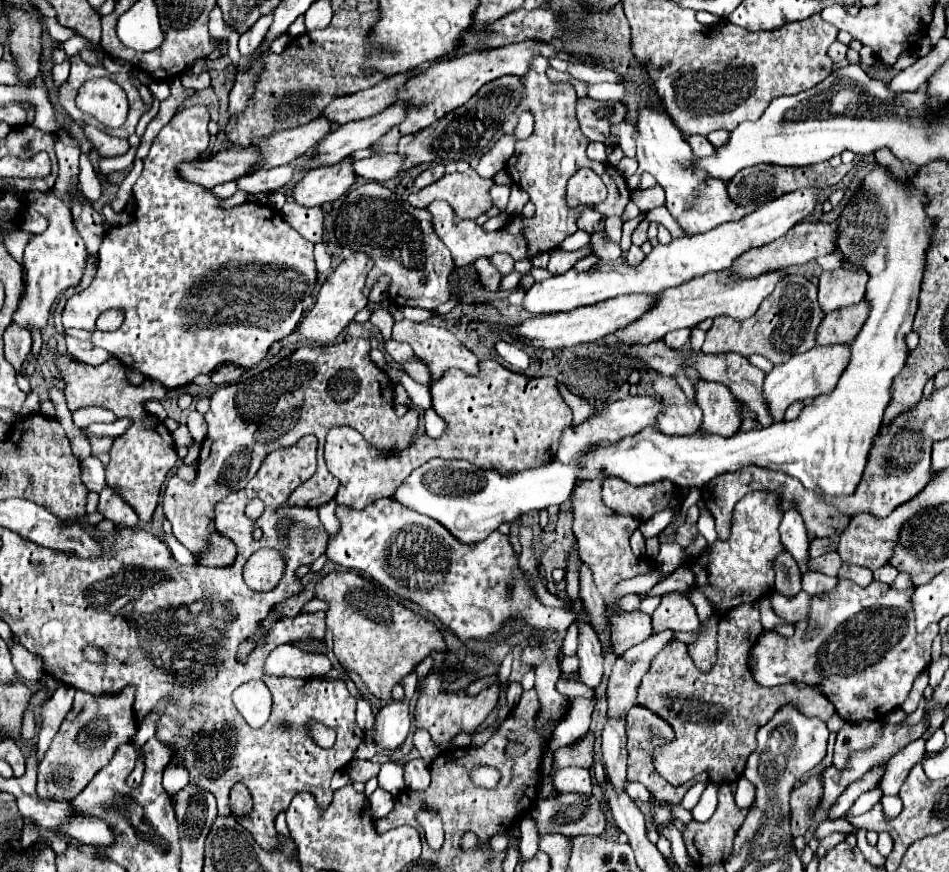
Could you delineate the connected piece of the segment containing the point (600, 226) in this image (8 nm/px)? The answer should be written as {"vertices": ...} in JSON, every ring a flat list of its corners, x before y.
{"vertices":[[584,208,580,212,580,218,576,222,580,230,586,230,588,234,592,232,604,232,604,216,596,208]]}

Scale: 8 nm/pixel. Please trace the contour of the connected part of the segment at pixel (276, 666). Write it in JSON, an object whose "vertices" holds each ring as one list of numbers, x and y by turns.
{"vertices":[[284,644,272,650,272,654,266,658,264,670,270,676,312,678,312,676,326,676,332,670,332,662,322,654,304,652,296,644]]}

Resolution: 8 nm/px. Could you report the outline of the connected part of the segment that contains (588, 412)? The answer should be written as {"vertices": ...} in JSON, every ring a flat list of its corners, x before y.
{"vertices":[[560,386,560,392,562,392,564,400,568,402,568,406,570,406,572,412,574,412,574,424,580,424,580,420,592,416,594,408,592,408,586,400,582,400,582,398,578,398,578,396,574,396,574,394,570,394,564,386]]}

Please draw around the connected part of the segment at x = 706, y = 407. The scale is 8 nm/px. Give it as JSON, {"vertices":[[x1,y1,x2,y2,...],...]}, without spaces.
{"vertices":[[700,382,696,386,696,402,704,412,700,428,718,434,718,436,734,436,740,426,740,416,736,416,736,398,724,384,716,382]]}

